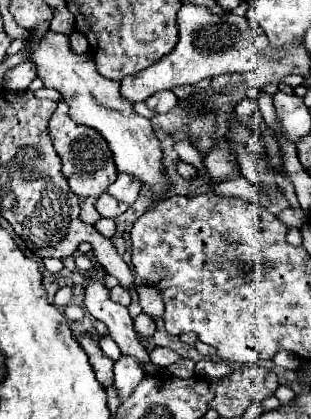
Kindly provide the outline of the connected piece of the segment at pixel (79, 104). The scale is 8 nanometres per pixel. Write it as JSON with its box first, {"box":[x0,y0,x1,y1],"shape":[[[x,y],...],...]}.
{"box":[24,32,168,194],"shape":[[[46,32],[40,40],[26,42],[24,52],[30,56],[30,62],[36,64],[38,78],[44,82],[44,86],[56,88],[62,94],[62,100],[70,106],[70,118],[76,124],[98,130],[104,136],[120,172],[134,174],[144,184],[148,184],[154,194],[160,194],[168,188],[168,176],[160,164],[160,140],[156,138],[150,120],[134,114],[134,104],[120,94],[120,82],[104,78],[96,70],[90,54],[76,54],[70,48],[70,38],[66,34]]]}

